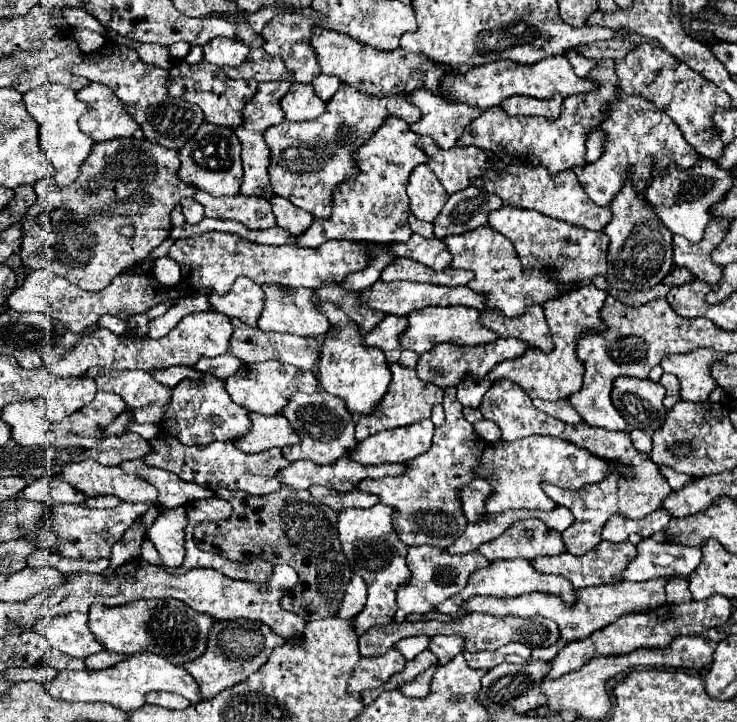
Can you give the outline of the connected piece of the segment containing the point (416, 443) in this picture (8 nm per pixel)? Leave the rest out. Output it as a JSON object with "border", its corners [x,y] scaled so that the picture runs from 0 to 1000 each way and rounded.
{"border":[[[583,580],[556,591],[524,594],[488,611],[480,622],[472,625],[472,633],[491,644],[551,641],[583,622],[586,600],[589,589]]]}

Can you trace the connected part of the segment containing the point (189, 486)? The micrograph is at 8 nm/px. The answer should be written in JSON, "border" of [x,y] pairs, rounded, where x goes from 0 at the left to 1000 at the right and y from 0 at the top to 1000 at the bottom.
{"border":[[[193,636],[166,639],[160,647],[168,655],[187,658],[187,661],[198,663],[201,669],[206,669],[217,683],[214,686],[214,697],[220,697],[220,705],[244,702],[244,699],[252,699],[258,694],[269,694],[274,688],[285,688],[288,686],[285,677],[269,675],[266,669],[252,669],[252,666],[242,663],[242,658],[236,658],[236,655],[201,647]]]}

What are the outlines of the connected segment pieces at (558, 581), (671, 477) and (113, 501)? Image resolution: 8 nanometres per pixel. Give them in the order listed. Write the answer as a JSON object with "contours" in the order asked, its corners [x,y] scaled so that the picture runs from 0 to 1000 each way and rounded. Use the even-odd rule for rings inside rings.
{"contours":[[[[676,774],[676,777],[668,777],[665,785],[659,788],[649,788],[638,796],[635,802],[635,810],[616,827],[605,830],[602,835],[597,835],[592,841],[594,849],[608,849],[616,855],[616,860],[627,857],[627,849],[624,849],[624,838],[630,830],[635,830],[635,824],[670,824],[670,827],[703,827],[703,824],[711,824],[711,821],[719,821],[719,819],[749,819],[749,821],[757,821],[763,824],[763,830],[768,835],[776,835],[779,832],[779,813],[765,802],[765,799],[757,799],[757,796],[741,796],[741,794],[730,794],[725,791],[725,785],[719,783],[719,777],[714,774]]],[[[896,647],[896,652],[898,652],[898,658],[904,661],[904,666],[906,666],[906,672],[912,680],[925,677],[925,672],[934,672],[936,666],[942,666],[936,658],[923,658],[923,655],[917,655],[917,652],[906,650],[906,647]]],[[[138,686],[138,688],[125,688],[125,691],[117,691],[114,694],[114,702],[125,702],[125,705],[141,705],[141,702],[157,702],[157,699],[163,699],[166,694],[160,691],[160,688],[144,688],[144,686]]]]}

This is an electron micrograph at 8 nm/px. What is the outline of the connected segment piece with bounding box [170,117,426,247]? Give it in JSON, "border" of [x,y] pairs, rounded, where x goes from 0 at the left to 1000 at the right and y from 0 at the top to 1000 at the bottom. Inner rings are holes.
{"border":[[[529,162],[518,170],[518,176],[510,181],[507,190],[502,190],[483,212],[480,223],[483,231],[488,234],[486,242],[469,248],[453,262],[450,270],[450,298],[445,303],[426,303],[426,309],[418,314],[415,323],[407,325],[393,325],[383,314],[369,314],[369,317],[353,317],[342,320],[328,314],[326,309],[318,306],[301,306],[301,303],[274,303],[266,312],[244,312],[233,314],[231,328],[233,331],[250,331],[261,328],[274,320],[309,320],[309,323],[323,323],[331,331],[350,334],[350,337],[364,337],[364,339],[385,339],[385,337],[402,337],[407,342],[431,342],[448,331],[472,331],[472,334],[516,334],[516,337],[551,337],[559,328],[559,317],[554,309],[554,270],[551,270],[551,256],[556,237],[578,223],[578,215],[564,204],[564,195],[570,190],[556,181],[556,173],[540,162]]]}

